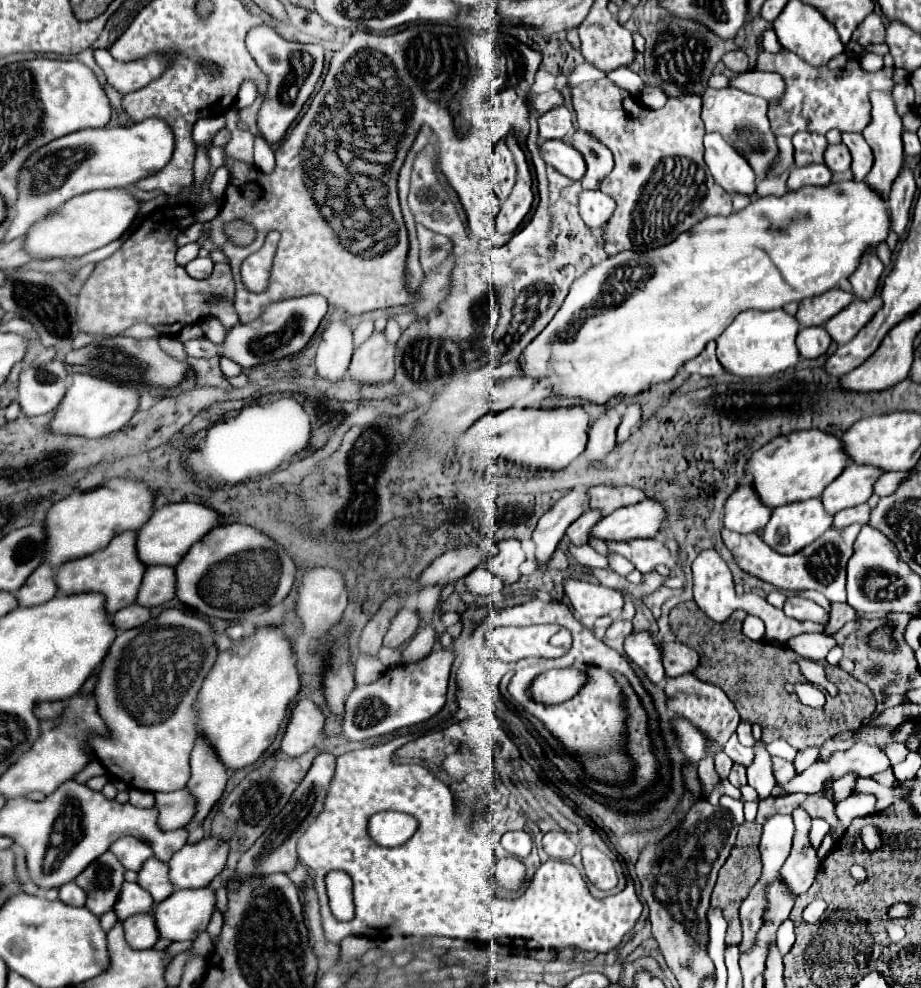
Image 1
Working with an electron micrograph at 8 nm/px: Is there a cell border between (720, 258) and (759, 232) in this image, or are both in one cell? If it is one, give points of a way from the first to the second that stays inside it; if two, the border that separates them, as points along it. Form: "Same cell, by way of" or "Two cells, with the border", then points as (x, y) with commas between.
Same cell, by way of (739, 244)

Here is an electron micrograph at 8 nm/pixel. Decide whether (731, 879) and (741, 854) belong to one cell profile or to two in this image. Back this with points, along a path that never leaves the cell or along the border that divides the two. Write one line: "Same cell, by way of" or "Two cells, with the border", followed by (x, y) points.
Same cell, by way of (734, 866)

